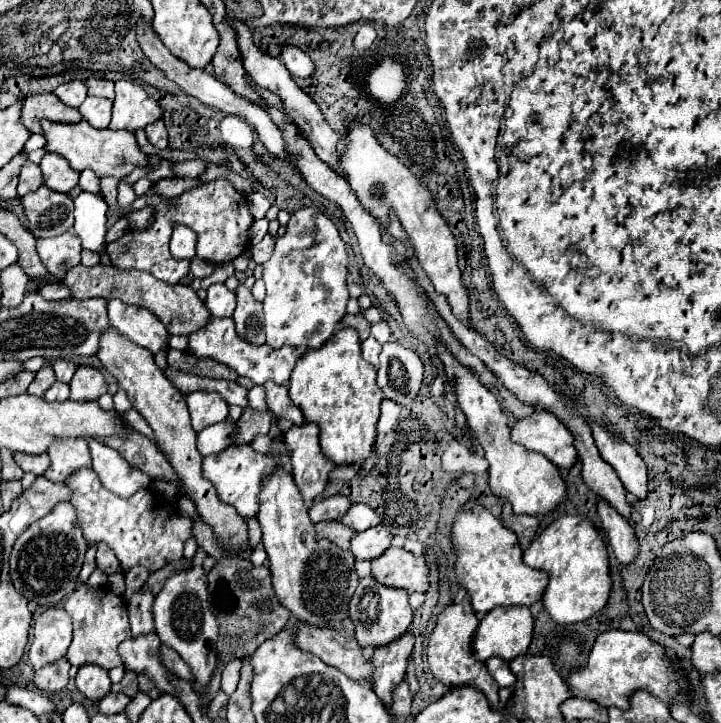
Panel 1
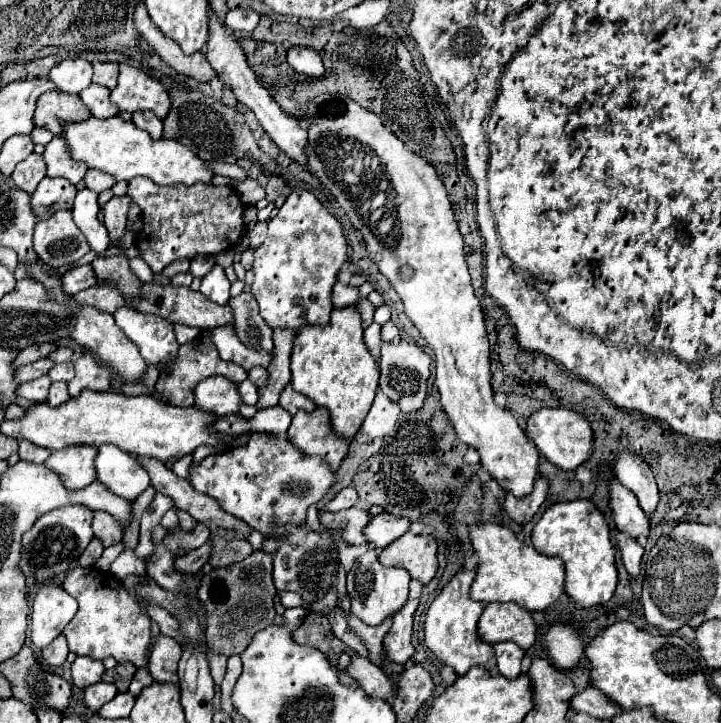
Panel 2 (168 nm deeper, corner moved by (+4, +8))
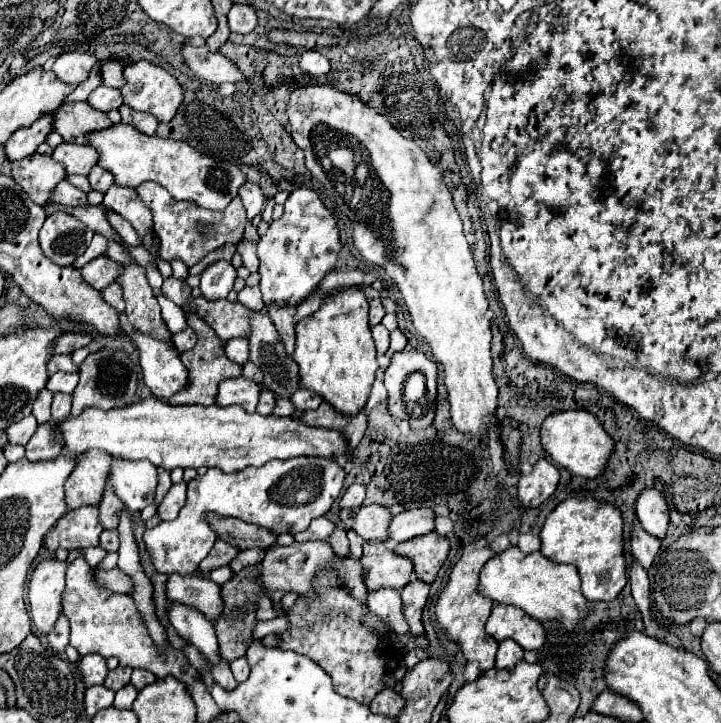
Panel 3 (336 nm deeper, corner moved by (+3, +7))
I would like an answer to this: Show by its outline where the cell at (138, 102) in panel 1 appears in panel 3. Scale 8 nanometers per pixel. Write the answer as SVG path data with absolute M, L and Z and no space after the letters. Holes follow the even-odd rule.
M141 60L135 64L127 64L123 70L123 76L127 82L121 88L121 94L123 94L123 100L127 106L131 106L137 112L149 112L149 114L157 116L159 122L169 122L175 116L175 112L183 100L183 88L169 72L165 72L163 68L147 62L147 60Z

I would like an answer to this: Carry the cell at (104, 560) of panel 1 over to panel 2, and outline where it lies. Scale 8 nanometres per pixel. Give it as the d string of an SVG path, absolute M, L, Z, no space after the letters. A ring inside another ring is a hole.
M96 511L94 515L94 535L98 539L102 539L104 547L110 547L110 545L116 545L122 541L122 535L124 531L120 529L120 525L112 519L112 515L108 515L106 511Z

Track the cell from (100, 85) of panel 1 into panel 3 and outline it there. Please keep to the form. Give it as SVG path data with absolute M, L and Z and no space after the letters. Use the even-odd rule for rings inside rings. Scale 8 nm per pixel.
M107 60L101 64L101 80L105 86L121 88L125 84L123 78L123 64L119 60Z

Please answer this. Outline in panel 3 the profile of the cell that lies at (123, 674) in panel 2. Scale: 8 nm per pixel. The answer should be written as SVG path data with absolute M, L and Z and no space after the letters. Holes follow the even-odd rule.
M117 666L115 670L109 670L107 678L105 678L105 686L111 688L113 692L119 692L123 686L129 684L129 678L131 678L131 668L127 666Z

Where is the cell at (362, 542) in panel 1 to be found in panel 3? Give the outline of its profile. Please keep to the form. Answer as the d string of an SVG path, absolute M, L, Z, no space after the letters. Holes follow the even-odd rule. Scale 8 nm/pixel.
M429 508L405 510L391 518L389 538L395 542L405 542L415 536L427 534L433 530L433 518L435 518L435 514Z

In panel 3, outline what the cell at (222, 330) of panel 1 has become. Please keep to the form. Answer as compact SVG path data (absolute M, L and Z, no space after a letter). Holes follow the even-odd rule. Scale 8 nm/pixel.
M233 338L225 342L225 356L237 364L245 364L249 360L249 344L245 338Z

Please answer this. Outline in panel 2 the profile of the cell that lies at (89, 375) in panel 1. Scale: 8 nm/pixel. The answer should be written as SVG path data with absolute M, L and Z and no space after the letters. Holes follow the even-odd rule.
M84 353L76 359L76 377L68 383L68 391L72 397L78 397L84 389L90 391L110 391L112 387L112 375L110 371L100 365L90 353Z

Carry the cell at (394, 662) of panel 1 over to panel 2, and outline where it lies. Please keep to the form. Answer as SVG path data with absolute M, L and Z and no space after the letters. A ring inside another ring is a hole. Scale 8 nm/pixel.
M408 599L400 611L394 615L394 625L384 637L384 649L390 661L394 663L406 663L412 653L412 623L414 623L414 611L418 607L418 599Z

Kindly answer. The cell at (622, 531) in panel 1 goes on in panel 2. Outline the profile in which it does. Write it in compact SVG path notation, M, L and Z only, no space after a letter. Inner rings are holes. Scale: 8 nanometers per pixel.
M616 531L616 541L618 541L618 547L620 547L620 553L622 553L622 561L624 561L624 567L628 571L628 575L634 579L638 577L640 573L640 561L642 561L642 545L634 539L628 539L628 535Z

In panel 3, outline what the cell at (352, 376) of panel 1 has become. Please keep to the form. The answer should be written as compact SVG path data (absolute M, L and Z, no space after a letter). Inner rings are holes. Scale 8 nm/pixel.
M359 288L335 290L327 302L309 318L297 324L297 346L293 360L299 366L301 386L317 392L325 402L333 404L345 416L357 416L367 404L371 384L377 372L375 344L367 324L369 302Z

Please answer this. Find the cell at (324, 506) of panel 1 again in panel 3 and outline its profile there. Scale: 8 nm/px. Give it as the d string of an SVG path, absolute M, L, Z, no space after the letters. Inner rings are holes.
M351 484L345 490L345 494L341 496L339 506L341 508L355 508L355 506L359 506L363 502L363 498L365 498L365 486L363 484Z

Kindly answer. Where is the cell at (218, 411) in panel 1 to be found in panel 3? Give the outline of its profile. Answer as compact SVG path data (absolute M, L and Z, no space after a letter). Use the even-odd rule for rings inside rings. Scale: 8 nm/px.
M243 376L223 380L219 384L219 392L217 392L215 402L219 406L239 404L239 406L243 406L245 412L253 414L257 402L259 402L259 390L261 390L261 386L257 386L253 380L247 380Z

